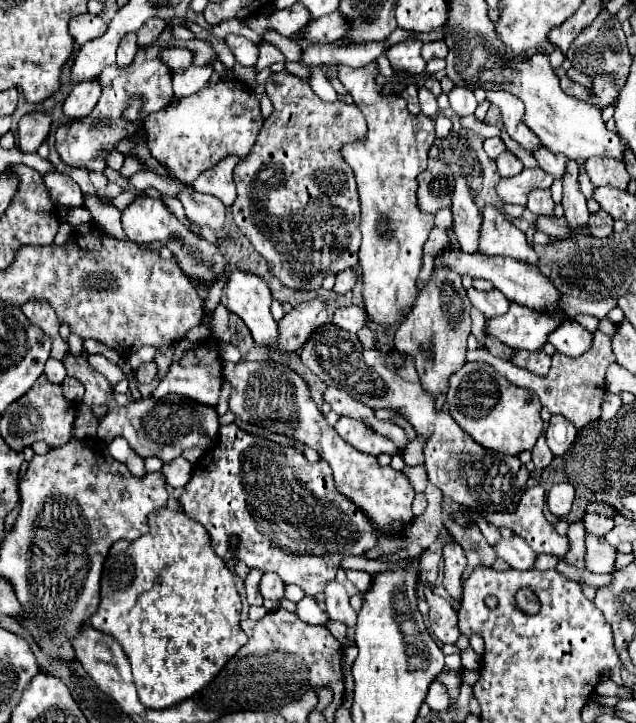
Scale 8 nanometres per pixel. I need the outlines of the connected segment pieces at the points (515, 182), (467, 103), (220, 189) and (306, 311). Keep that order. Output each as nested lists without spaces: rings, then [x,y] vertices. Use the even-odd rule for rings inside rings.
[[[539,167],[523,169],[517,177],[501,179],[497,183],[497,193],[505,203],[525,205],[527,195],[533,189],[549,189],[551,183],[553,183],[553,177],[549,177],[549,173],[545,173],[543,169],[539,169]]]
[[[453,87],[449,93],[449,101],[451,101],[451,109],[461,117],[471,115],[477,109],[477,101],[475,101],[473,91],[465,89],[465,87]]]
[[[225,157],[221,165],[215,165],[213,169],[205,171],[197,181],[193,181],[193,187],[201,193],[211,193],[219,197],[227,207],[233,205],[237,193],[231,173],[233,173],[233,165],[237,165],[237,159],[239,157]]]
[[[321,297],[309,299],[305,303],[299,303],[291,313],[287,313],[279,323],[281,333],[281,349],[287,353],[299,351],[301,345],[309,339],[309,333],[313,333],[319,325],[329,321],[327,303]],[[309,303],[319,303],[315,307],[307,307]]]

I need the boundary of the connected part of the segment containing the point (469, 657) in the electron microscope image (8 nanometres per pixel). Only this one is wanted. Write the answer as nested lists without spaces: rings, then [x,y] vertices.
[[[460,635],[456,645],[461,650],[460,656],[464,669],[469,671],[479,670],[481,668],[482,659],[470,646],[469,639]]]

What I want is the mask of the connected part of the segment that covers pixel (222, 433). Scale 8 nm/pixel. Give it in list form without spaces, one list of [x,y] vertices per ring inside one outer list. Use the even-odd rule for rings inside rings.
[[[235,423],[219,429],[219,439],[193,465],[189,483],[179,497],[183,511],[199,521],[211,535],[211,547],[223,561],[243,561],[249,569],[277,573],[283,583],[299,585],[305,595],[315,597],[335,579],[341,561],[351,555],[363,555],[373,549],[383,533],[369,517],[345,495],[337,493],[327,461],[309,463],[295,447],[281,447],[269,439],[245,433]],[[231,537],[239,537],[239,553],[231,553]]]

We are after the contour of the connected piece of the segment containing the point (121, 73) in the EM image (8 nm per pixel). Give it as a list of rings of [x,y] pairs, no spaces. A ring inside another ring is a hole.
[[[167,25],[151,45],[139,47],[139,51],[135,55],[135,61],[129,69],[117,69],[117,65],[109,65],[101,71],[101,75],[97,77],[97,81],[101,85],[101,99],[95,105],[93,113],[85,119],[71,121],[71,123],[61,125],[57,129],[57,135],[55,135],[57,151],[67,165],[85,167],[89,171],[103,173],[103,169],[107,167],[105,155],[115,149],[117,141],[125,139],[129,133],[133,133],[133,129],[137,129],[137,125],[129,125],[129,121],[125,121],[121,117],[125,105],[129,103],[129,97],[133,97],[133,95],[143,95],[145,97],[145,107],[143,107],[145,115],[155,113],[157,109],[163,109],[173,99],[173,89],[171,89],[173,71],[159,57],[165,49],[171,49],[173,41],[175,41],[173,27]]]

